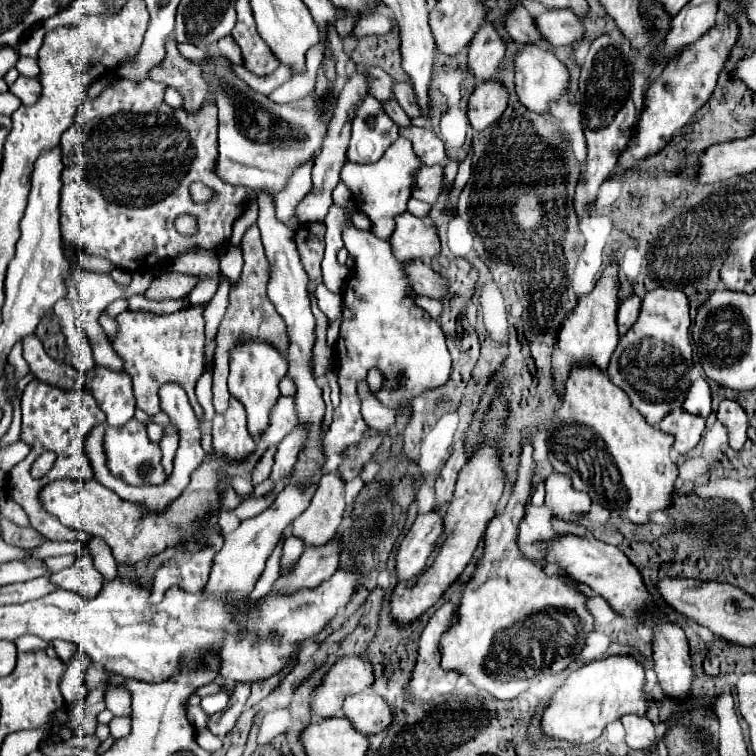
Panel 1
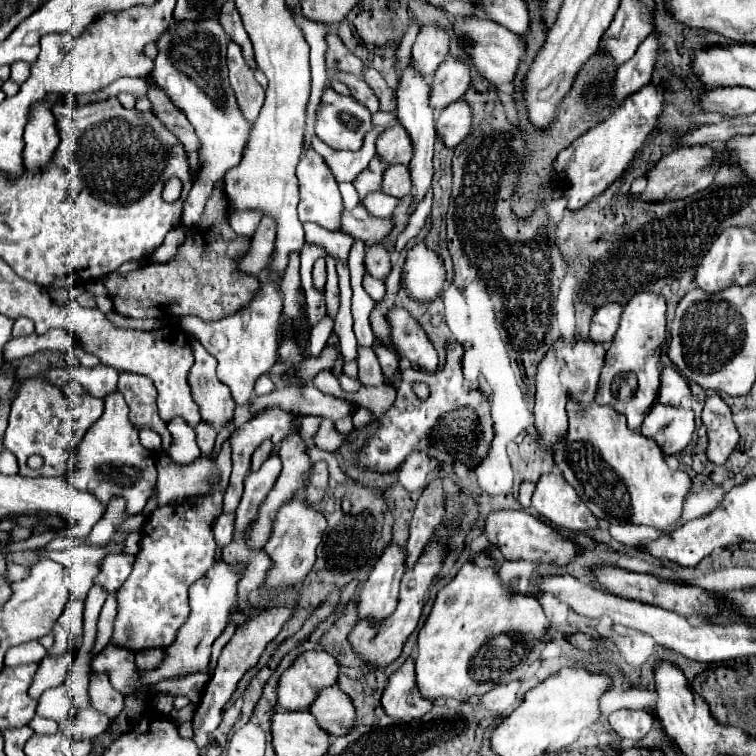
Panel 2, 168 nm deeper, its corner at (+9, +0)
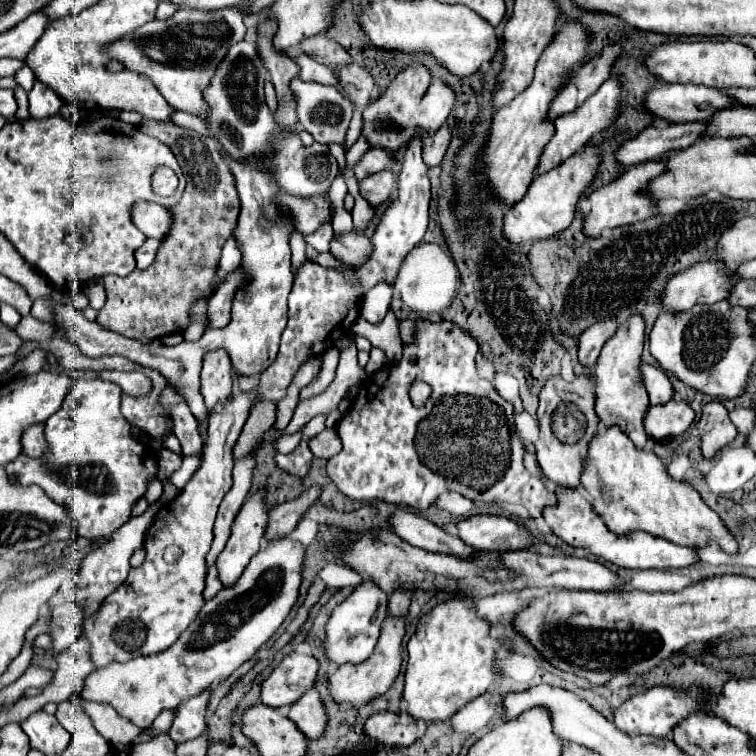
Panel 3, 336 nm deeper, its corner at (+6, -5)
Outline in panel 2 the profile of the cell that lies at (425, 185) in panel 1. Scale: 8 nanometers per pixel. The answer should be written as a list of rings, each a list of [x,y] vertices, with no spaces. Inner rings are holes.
[[[390,165],[384,173],[384,185],[382,193],[404,197],[412,193],[412,181],[410,181],[410,169],[408,165]]]

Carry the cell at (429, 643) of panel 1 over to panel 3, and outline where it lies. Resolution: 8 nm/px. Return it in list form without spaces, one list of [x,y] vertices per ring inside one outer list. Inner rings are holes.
[[[377,712],[365,720],[365,736],[383,746],[411,746],[417,736],[417,722],[399,712]]]

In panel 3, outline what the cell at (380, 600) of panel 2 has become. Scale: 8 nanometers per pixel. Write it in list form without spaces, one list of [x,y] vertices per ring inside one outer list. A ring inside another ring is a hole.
[[[367,578],[361,586],[353,590],[349,598],[345,598],[341,604],[335,606],[325,624],[323,654],[329,660],[329,664],[335,666],[361,664],[365,658],[369,658],[369,654],[377,644],[385,618],[387,618],[387,594],[373,580]]]

